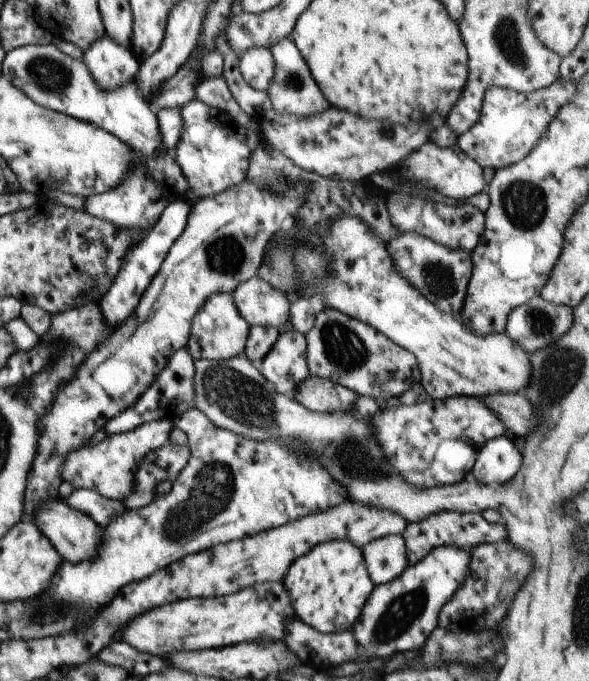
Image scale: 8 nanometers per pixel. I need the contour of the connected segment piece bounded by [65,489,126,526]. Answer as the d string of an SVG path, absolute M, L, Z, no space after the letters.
M74 489L65 501L70 508L86 513L99 526L110 524L110 520L116 520L116 516L126 512L123 502L108 500L94 489Z

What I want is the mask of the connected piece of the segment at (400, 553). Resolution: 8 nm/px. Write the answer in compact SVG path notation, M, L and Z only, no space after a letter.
M388 535L365 544L362 556L368 576L375 585L392 582L409 565L405 540L402 535Z

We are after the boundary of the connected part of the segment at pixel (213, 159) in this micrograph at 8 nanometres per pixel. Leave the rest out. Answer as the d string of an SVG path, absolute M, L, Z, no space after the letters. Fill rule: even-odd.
M196 99L179 109L184 128L176 144L175 159L183 170L192 192L201 198L218 196L228 188L247 179L249 158L247 129L238 124L227 112Z

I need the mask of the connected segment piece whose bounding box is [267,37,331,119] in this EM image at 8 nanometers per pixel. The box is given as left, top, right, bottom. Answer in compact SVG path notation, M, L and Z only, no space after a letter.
M291 37L278 40L276 44L270 46L270 52L274 56L274 76L270 82L268 96L272 102L273 110L278 114L294 114L299 119L308 118L312 114L322 114L331 107L327 98L322 94L320 87L316 84L308 64L302 53L298 50Z

